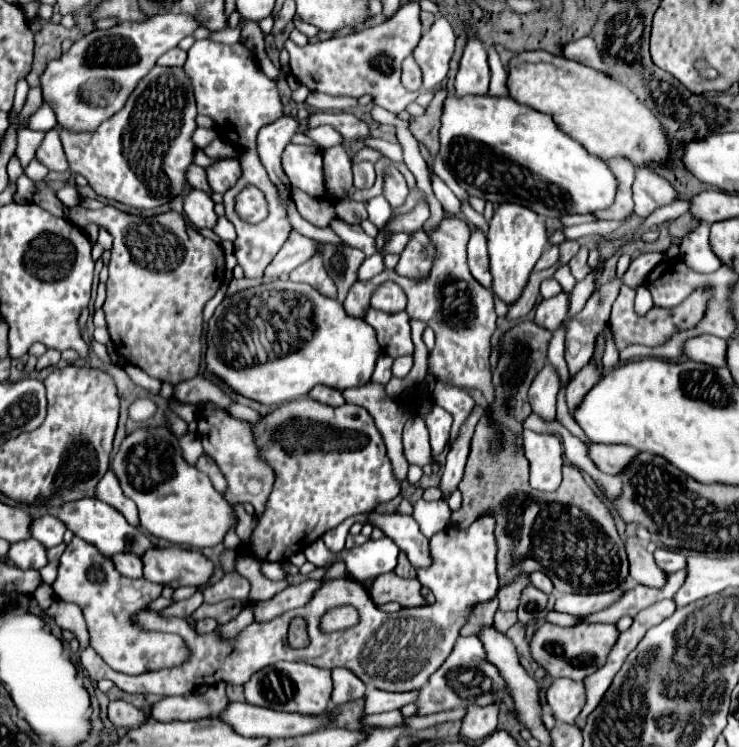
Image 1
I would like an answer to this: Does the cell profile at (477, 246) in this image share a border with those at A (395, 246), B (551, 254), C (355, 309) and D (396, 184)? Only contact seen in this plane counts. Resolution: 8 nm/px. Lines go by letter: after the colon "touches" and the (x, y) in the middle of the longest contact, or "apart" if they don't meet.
A: apart
B: apart
C: touches (469, 269)
D: apart

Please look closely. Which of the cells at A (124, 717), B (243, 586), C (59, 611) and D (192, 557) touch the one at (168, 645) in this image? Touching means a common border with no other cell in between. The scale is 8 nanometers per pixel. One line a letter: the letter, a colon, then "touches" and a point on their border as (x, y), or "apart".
A: apart
B: apart
C: touches (82, 613)
D: touches (153, 581)

